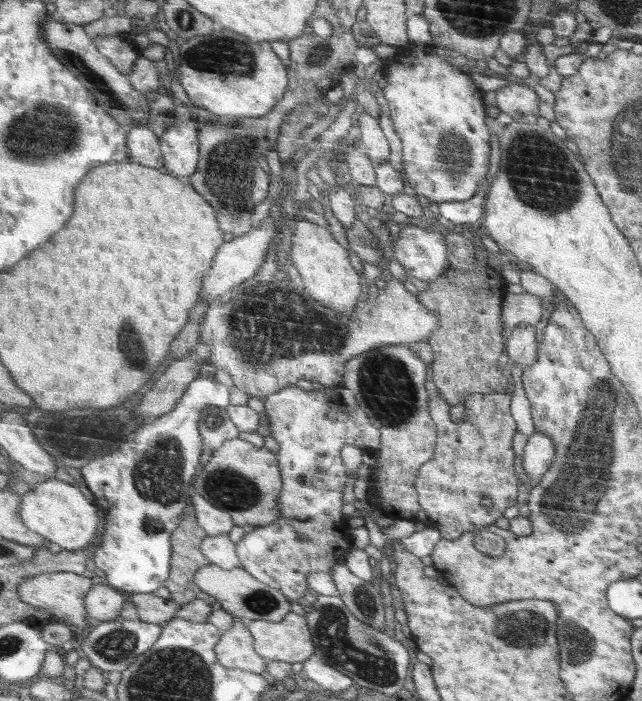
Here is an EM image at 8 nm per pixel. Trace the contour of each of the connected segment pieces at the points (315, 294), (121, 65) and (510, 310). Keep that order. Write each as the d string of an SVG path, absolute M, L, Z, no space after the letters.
M298 218L294 222L294 228L289 254L303 286L309 291L309 297L318 301L321 306L349 313L357 305L362 284L360 284L360 276L348 262L348 252L332 238L328 230L324 230L318 224Z
M122 32L114 36L97 36L93 38L97 49L122 73L128 75L136 64L140 51L137 50L129 33Z
M505 293L502 304L502 318L510 333L519 324L535 325L542 316L541 298L530 293Z

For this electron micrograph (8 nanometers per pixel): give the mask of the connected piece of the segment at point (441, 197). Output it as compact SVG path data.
M426 46L402 49L394 58L388 58L377 66L387 79L383 93L388 102L390 118L403 146L402 166L406 183L433 205L474 198L478 187L487 182L490 157L497 153L497 129L490 117L490 110L486 110L486 90L478 86L478 78L462 70L461 65L454 66L450 58L432 54Z

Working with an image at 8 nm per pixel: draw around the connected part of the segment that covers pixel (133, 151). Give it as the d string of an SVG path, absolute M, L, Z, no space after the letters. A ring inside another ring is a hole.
M134 125L128 130L130 158L155 169L163 169L159 137L149 125Z

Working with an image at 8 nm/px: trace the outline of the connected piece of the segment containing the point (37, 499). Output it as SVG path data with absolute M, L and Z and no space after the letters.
M48 479L36 485L36 488L23 496L22 518L36 532L53 541L66 550L79 551L92 540L98 524L96 508L84 498L85 488L73 486L59 479Z

